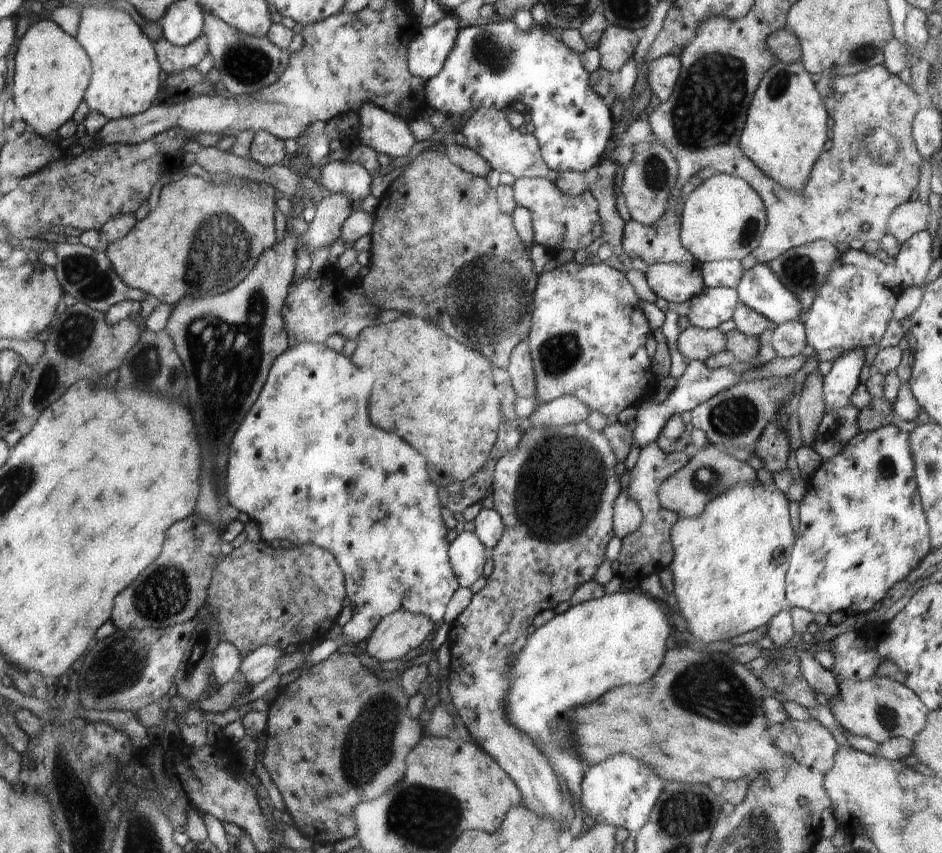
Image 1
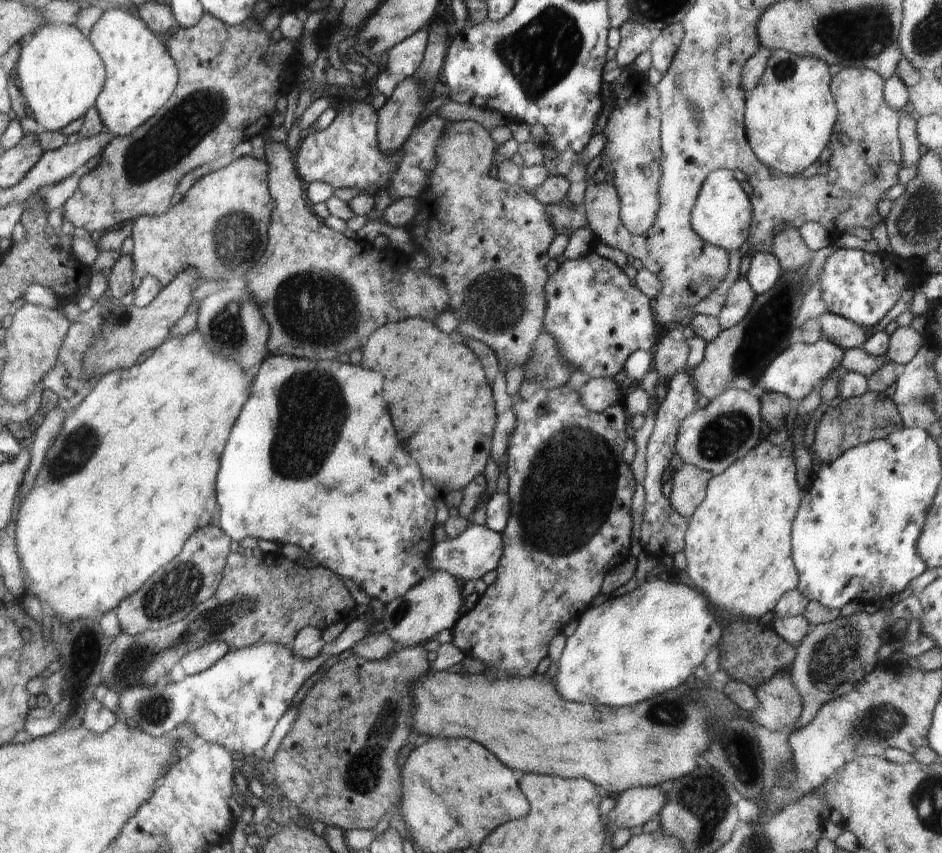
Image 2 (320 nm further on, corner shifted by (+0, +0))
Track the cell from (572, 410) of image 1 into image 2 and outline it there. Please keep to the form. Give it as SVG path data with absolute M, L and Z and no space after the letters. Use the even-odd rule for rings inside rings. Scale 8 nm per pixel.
M594 377L580 388L583 405L596 412L605 411L610 405L620 401L620 389L614 379Z

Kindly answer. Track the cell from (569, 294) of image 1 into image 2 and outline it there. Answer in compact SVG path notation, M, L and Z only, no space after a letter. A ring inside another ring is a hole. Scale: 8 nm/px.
M592 252L588 253L582 258L577 258L574 260L561 260L559 269L552 274L551 278L548 279L546 284L546 298L547 298L547 315L544 315L543 324L545 333L552 335L557 340L557 345L559 346L559 352L561 357L564 357L576 370L580 369L587 372L591 378L602 377L614 379L614 376L621 372L624 368L624 362L630 354L635 350L644 350L644 352L654 352L652 346L656 344L656 326L654 326L654 316L652 316L652 311L650 310L650 302L646 295L639 290L638 287L634 288L632 282L628 280L628 276L610 260L601 257L598 253Z

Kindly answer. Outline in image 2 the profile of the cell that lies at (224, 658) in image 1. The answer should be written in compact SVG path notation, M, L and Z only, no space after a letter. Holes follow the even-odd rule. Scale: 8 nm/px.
M214 641L204 647L187 652L180 659L180 664L187 675L195 675L214 666L231 649L224 641Z

